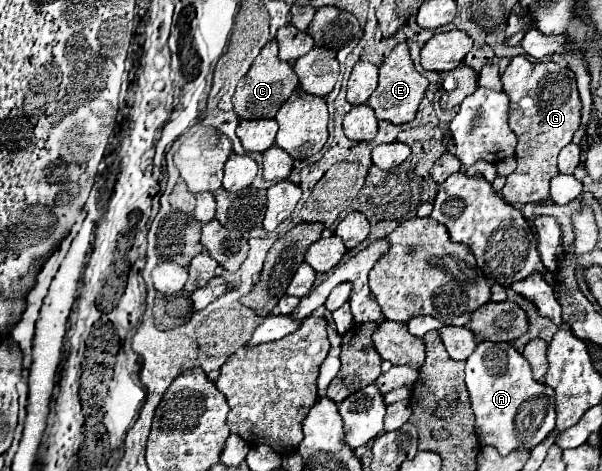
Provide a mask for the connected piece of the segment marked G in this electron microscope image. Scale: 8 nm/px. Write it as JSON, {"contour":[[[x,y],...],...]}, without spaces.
{"contour":[[[525,55],[511,59],[501,75],[503,91],[509,95],[509,127],[517,135],[517,169],[507,177],[501,191],[507,203],[539,203],[549,195],[549,179],[559,173],[557,155],[571,141],[581,121],[581,99],[575,73],[553,61],[533,63]]]}

